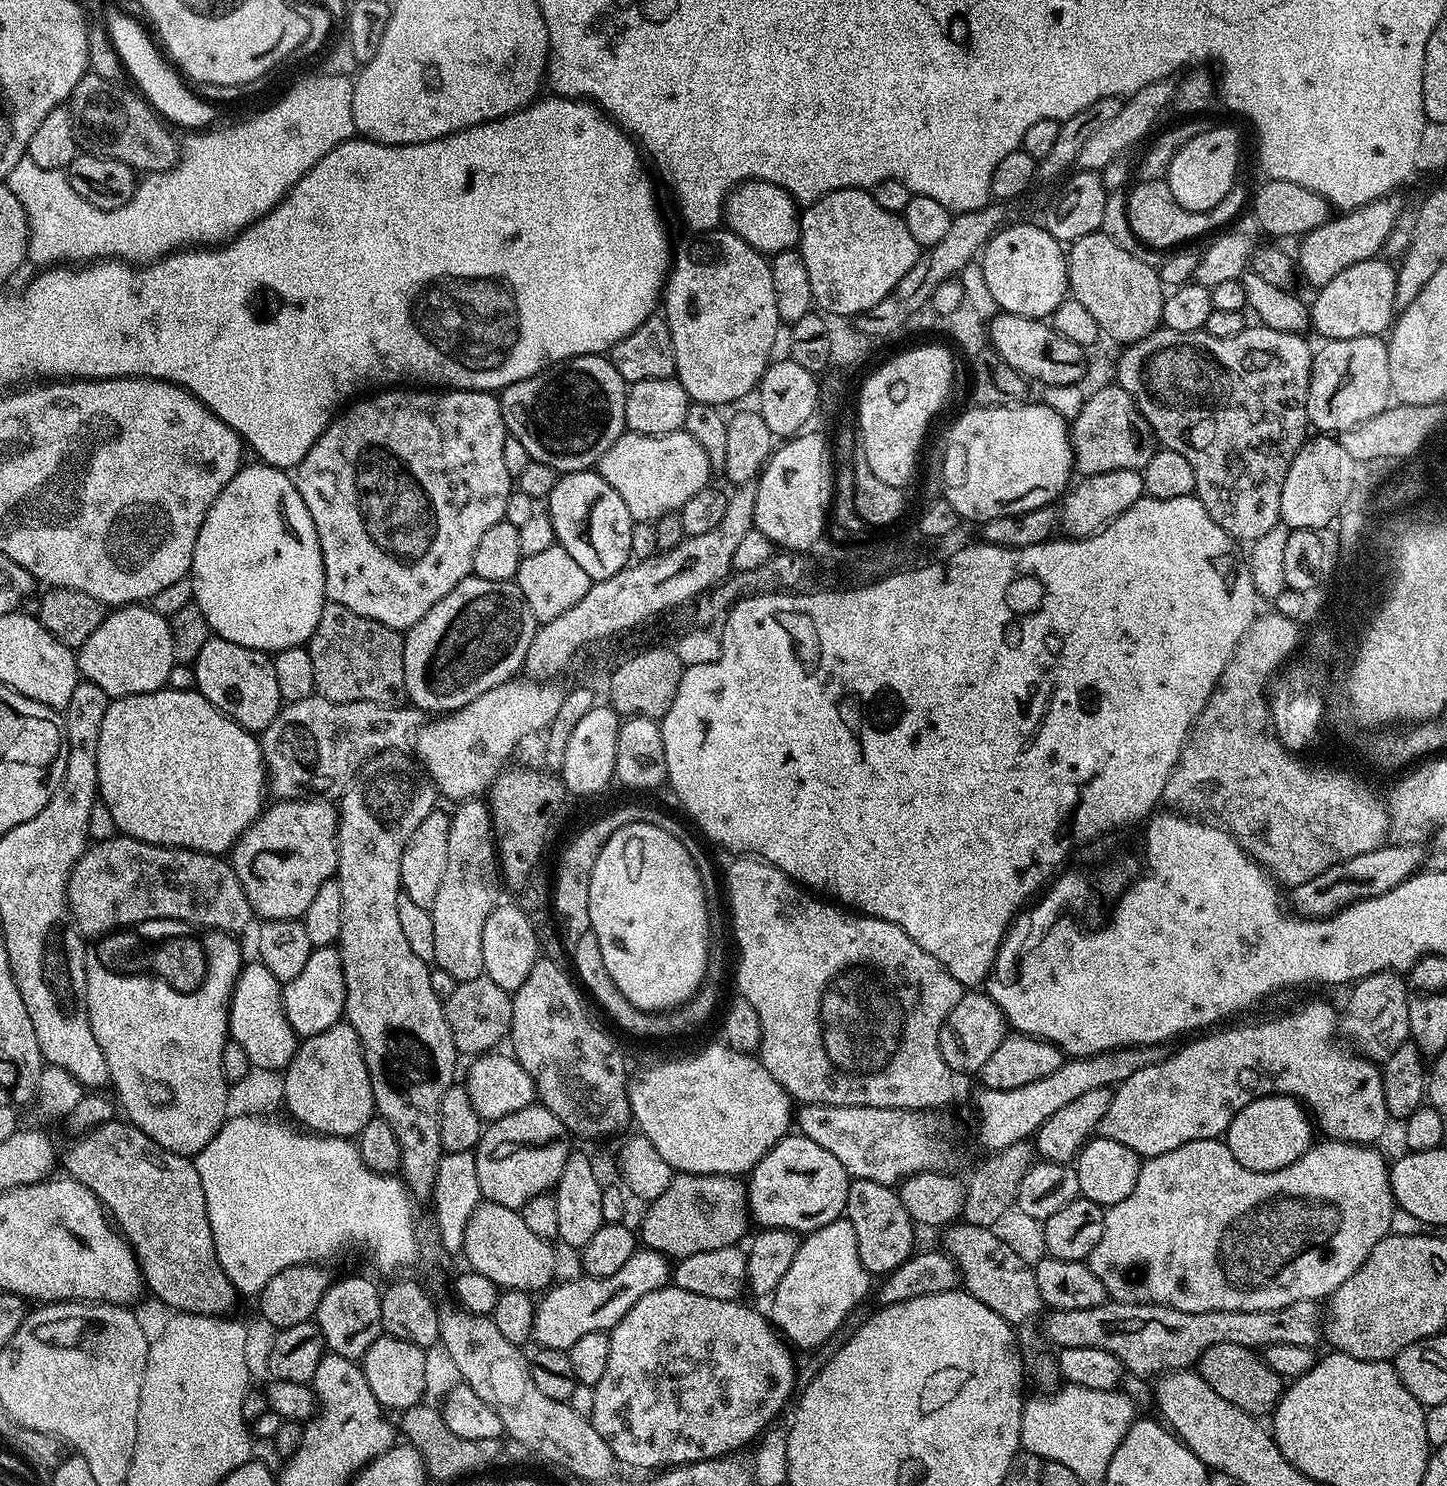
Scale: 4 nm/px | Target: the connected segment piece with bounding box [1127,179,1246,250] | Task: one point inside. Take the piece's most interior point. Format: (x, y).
(1158, 222)

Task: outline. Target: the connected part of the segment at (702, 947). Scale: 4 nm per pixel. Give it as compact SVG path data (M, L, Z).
M644 820L630 822L622 825L621 828L616 828L614 834L610 834L610 838L606 838L598 858L594 858L592 861L594 868L587 870L590 874L590 928L591 932L597 936L598 947L602 950L602 962L606 962L606 971L610 974L610 978L614 978L614 986L618 986L618 990L622 990L622 994L626 994L626 998L630 998L630 1002L634 1002L634 1006L638 1006L638 1010L671 1012L672 1009L688 1003L696 995L700 983L708 974L710 953L708 953L708 900L704 897L707 896L706 890L702 886L702 878L694 866L694 858L690 858L686 846L682 846L682 842L678 842L678 838L674 838L674 834L666 834L666 830L662 830L662 826L650 826Z

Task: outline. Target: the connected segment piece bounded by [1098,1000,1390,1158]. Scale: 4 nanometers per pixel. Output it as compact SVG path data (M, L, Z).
M1312 1000L1309 1004L1300 1004L1297 1008L1292 1008L1289 1012L1282 1013L1281 1016L1272 1016L1269 1020L1258 1021L1257 1024L1236 1024L1233 1028L1223 1028L1221 1027L1219 1030L1212 1030L1207 1034L1200 1034L1195 1038L1189 1039L1187 1041L1189 1044L1185 1048L1178 1049L1173 1056L1171 1053L1165 1055L1164 1059L1158 1061L1157 1064L1142 1066L1142 1070L1134 1070L1134 1074L1130 1074L1130 1078L1126 1078L1121 1084L1115 1085L1112 1093L1112 1101L1110 1102L1110 1110L1106 1110L1106 1114L1102 1114L1102 1122L1098 1129L1099 1135L1105 1140L1122 1142L1122 1146L1130 1146L1130 1150L1134 1150L1137 1156L1141 1158L1161 1156L1170 1150L1178 1150L1178 1146L1182 1146L1186 1142L1215 1140L1223 1137L1227 1133L1230 1122L1238 1114L1240 1108L1246 1107L1250 1102L1254 1102L1263 1096L1275 1095L1295 1096L1314 1117L1315 1127L1319 1131L1321 1128L1324 1131L1323 1135L1330 1140L1341 1140L1342 1142L1350 1142L1351 1144L1367 1144L1372 1146L1377 1143L1376 1139L1387 1130L1390 1117L1388 1107L1386 1106L1386 1094L1382 1090L1382 1071L1373 1061L1365 1058L1359 1051L1353 1050L1341 1039L1338 1035L1337 1009L1335 1012L1326 1001Z

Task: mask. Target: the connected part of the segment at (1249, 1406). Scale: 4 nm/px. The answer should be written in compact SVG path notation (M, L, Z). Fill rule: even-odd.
M1237 1343L1210 1346L1197 1360L1196 1370L1222 1398L1257 1418L1269 1415L1276 1408L1284 1389L1283 1379L1270 1370L1255 1349L1238 1346Z

